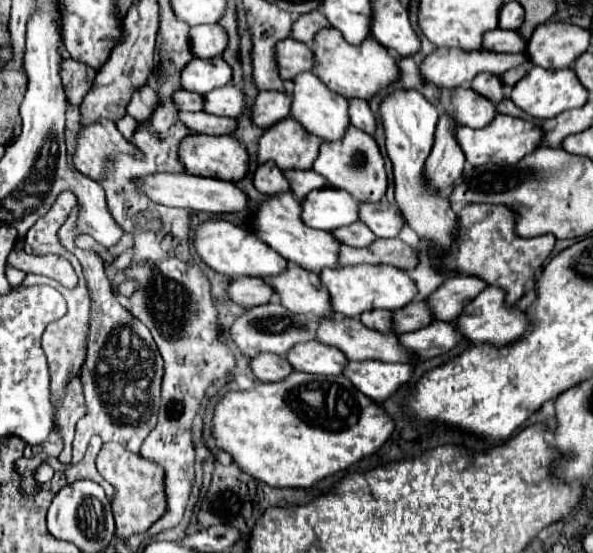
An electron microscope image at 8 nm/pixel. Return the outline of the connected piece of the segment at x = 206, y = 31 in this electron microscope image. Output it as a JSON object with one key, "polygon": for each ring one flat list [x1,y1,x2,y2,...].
{"polygon":[[219,24,193,26,189,38,191,38,191,54,195,58,215,58,227,46,227,34]]}

